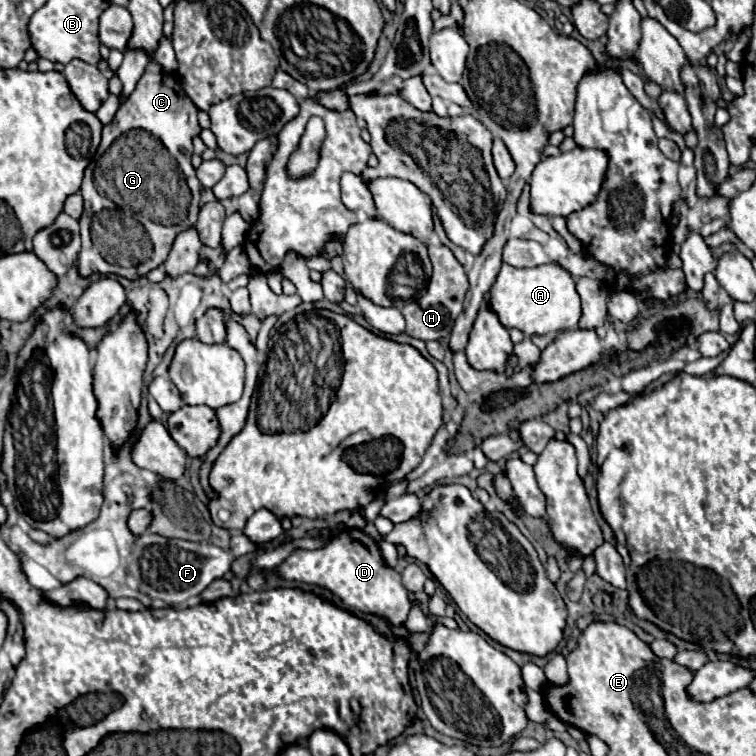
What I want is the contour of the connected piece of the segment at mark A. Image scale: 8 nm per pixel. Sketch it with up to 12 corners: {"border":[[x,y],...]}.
{"border":[[502,264],[490,308],[524,334],[572,330],[576,280],[560,264]]}

